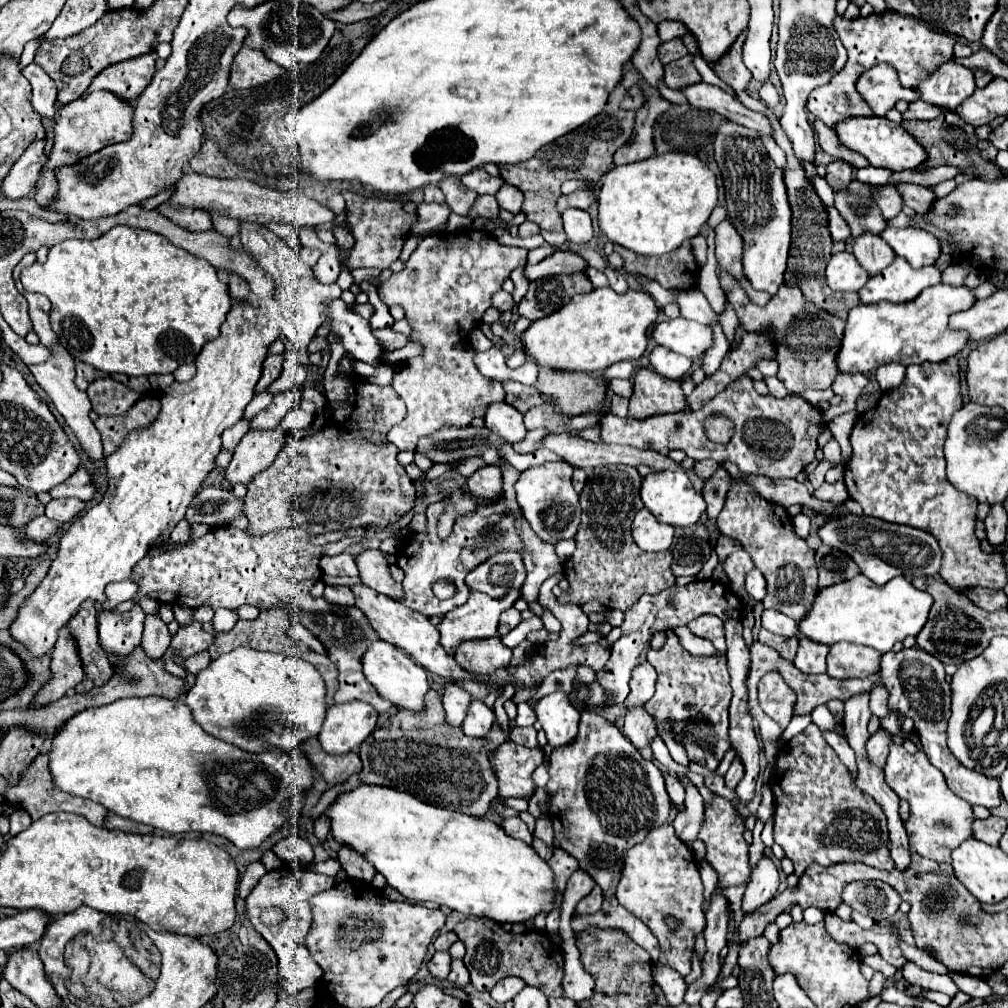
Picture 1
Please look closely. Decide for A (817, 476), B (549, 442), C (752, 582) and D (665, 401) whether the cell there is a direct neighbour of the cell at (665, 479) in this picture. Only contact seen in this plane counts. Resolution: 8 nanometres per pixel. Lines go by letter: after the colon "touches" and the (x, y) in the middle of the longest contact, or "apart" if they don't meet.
A: apart
B: touches (671, 470)
C: apart
D: apart

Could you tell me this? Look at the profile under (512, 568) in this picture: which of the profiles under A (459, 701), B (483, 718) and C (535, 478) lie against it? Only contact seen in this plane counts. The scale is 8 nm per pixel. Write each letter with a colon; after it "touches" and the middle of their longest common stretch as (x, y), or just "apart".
A: apart
B: apart
C: apart

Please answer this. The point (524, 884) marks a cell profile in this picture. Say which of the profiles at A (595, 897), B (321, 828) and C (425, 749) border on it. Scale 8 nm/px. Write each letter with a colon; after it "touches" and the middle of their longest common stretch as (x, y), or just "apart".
A: apart
B: touches (328, 821)
C: touches (423, 799)

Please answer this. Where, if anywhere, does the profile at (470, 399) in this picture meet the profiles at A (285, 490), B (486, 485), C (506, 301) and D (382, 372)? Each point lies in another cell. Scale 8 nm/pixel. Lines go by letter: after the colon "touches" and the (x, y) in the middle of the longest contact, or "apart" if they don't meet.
A: touches (400, 401)
B: apart
C: touches (493, 295)
D: touches (392, 375)

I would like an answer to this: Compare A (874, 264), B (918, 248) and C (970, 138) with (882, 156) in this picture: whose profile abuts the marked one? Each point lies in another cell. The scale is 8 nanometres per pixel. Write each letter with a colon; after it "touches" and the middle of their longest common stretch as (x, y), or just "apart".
A: apart
B: apart
C: touches (917, 142)

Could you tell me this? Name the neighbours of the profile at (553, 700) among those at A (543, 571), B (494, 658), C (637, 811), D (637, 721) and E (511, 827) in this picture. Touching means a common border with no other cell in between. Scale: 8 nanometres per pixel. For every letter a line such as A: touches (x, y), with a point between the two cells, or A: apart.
A: apart
B: apart
C: touches (576, 732)
D: apart
E: apart

